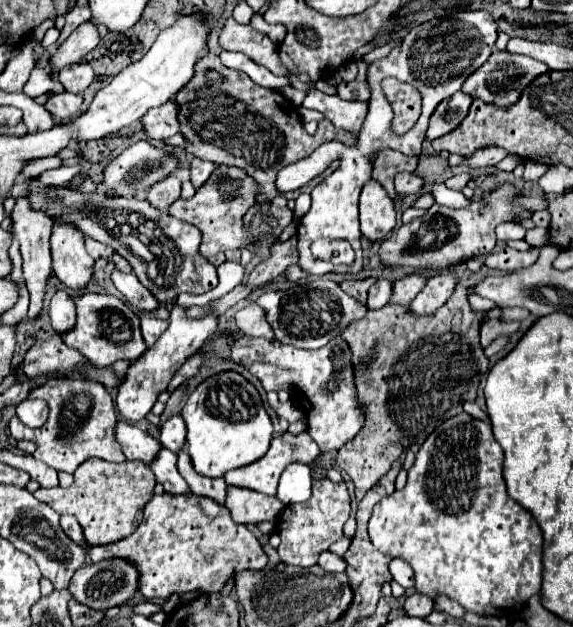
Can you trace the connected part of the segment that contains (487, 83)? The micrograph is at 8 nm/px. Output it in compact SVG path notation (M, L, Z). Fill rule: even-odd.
M494 51L488 59L488 63L484 63L484 67L480 67L480 71L474 71L472 75L468 75L468 79L464 81L462 91L482 99L486 103L494 103L500 107L508 107L512 103L518 101L522 89L538 75L546 73L548 67L544 67L544 63L536 61L536 59L528 59L524 55L512 55L508 51Z

